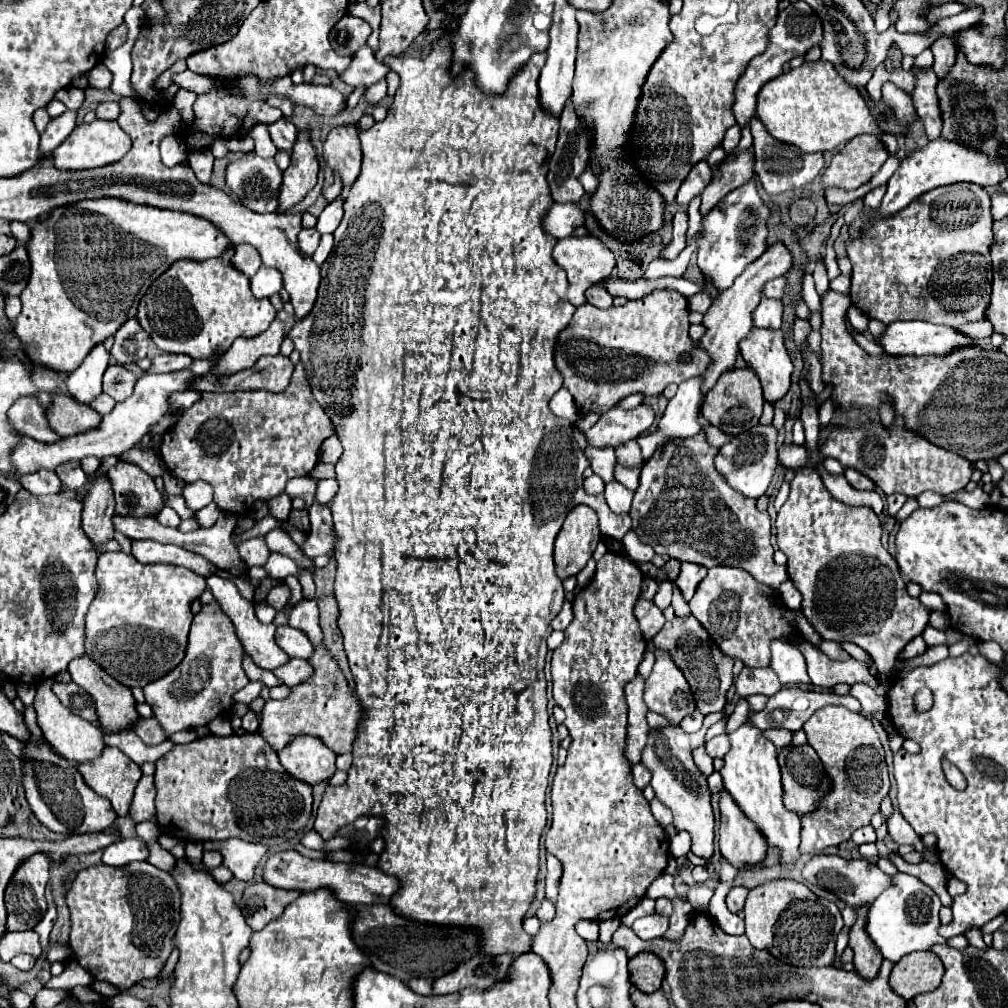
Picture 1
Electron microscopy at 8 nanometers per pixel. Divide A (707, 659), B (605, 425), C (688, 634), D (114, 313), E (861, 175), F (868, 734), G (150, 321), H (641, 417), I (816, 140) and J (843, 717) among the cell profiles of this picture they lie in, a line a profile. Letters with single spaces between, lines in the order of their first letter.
A C
B H
D
E
F J
G
I

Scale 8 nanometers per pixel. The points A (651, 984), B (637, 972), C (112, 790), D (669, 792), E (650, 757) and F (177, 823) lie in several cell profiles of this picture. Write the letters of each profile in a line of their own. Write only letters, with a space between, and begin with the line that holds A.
A B
C
D E
F

